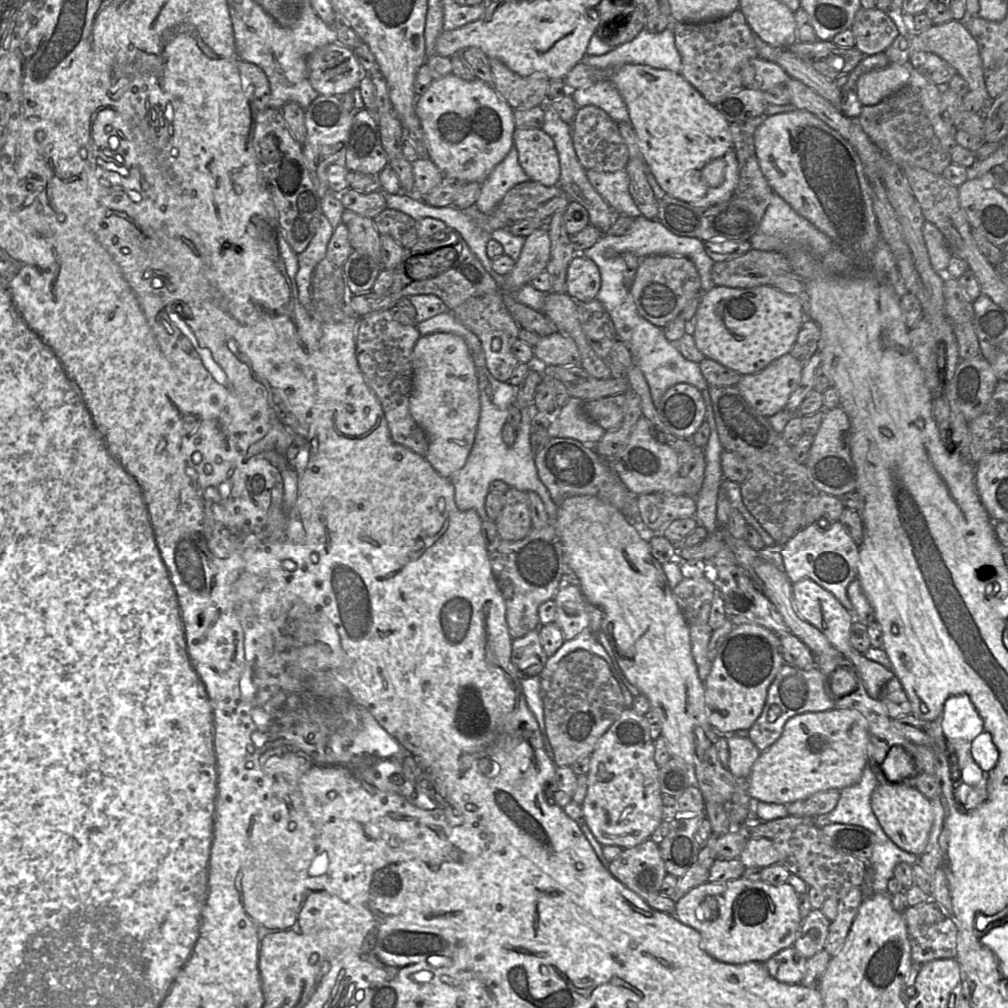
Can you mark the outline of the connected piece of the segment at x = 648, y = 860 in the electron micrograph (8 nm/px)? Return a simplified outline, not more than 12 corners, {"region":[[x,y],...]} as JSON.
{"region":[[651,839],[623,849],[609,873],[645,901],[668,874]]}

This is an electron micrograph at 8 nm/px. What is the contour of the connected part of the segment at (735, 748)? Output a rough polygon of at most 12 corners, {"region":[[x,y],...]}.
{"region":[[725,736],[727,769],[747,780],[761,751],[748,737]]}

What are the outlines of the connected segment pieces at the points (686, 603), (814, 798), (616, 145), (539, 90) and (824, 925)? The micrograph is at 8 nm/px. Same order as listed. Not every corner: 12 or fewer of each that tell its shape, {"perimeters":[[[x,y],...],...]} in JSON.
{"perimeters":[[[707,576],[683,578],[673,596],[689,628],[703,682],[713,663],[708,621],[716,593]],[[841,790],[819,791],[787,805],[795,817],[825,817]],[[601,108],[577,109],[572,143],[585,170],[625,168],[628,150]],[[489,59],[493,88],[513,110],[547,100],[549,79]],[[820,909],[803,919],[794,948],[806,959],[824,949],[831,921]]]}

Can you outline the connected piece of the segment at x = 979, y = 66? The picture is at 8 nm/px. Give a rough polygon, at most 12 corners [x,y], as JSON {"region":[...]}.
{"region":[[952,19],[912,34],[911,51],[937,54],[990,100],[978,44]]}

